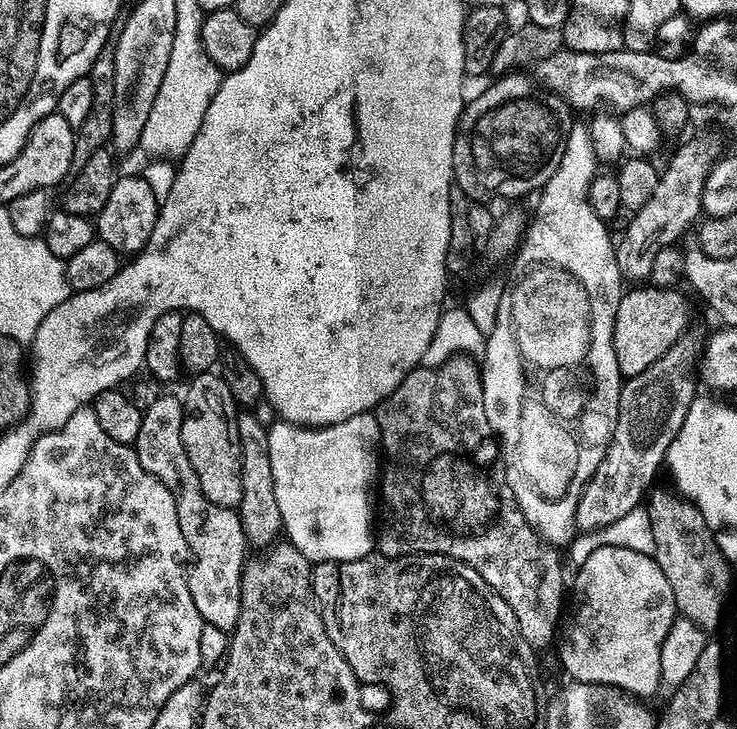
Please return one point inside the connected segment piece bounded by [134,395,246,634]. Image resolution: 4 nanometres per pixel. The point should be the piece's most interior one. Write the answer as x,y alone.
214,536

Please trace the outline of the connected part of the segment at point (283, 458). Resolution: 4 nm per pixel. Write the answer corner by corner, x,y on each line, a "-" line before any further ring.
372,412
354,414
354,418
346,418
346,422
331,424
325,428
301,428
299,424
276,422
268,428
268,445
270,446
270,470
274,472
274,498
278,498
278,510
282,514
283,535
287,543
293,544
310,562
322,560
357,560
369,555
374,548
374,500
368,497
368,491
373,491
378,469
382,464
382,449
380,447
380,431
378,422

